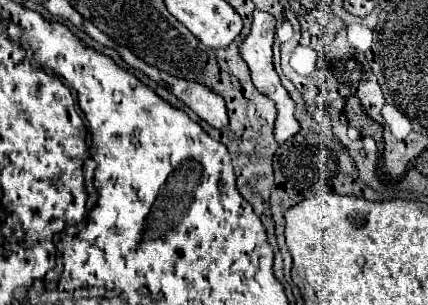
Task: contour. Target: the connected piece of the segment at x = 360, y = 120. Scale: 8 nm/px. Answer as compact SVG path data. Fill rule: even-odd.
M352 96L352 98L346 100L344 114L348 116L348 124L350 124L350 126L358 128L358 130L362 132L362 136L372 136L372 138L376 140L376 144L378 144L380 150L384 148L384 142L382 142L382 140L384 140L384 138L382 138L382 130L384 130L384 128L366 114L366 110L364 110L364 106L360 104L358 98Z

